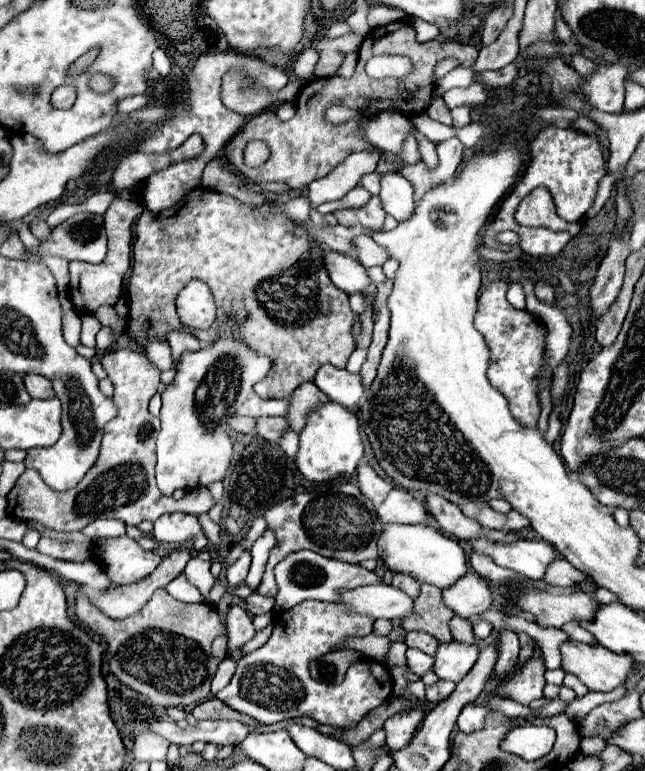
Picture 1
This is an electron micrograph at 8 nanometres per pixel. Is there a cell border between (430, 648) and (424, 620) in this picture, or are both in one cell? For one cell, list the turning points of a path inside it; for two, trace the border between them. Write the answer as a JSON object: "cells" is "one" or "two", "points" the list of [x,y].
{"cells":"two","points":[[406,631],[427,632],[428,634],[434,636],[434,638],[437,638],[439,643]]}

